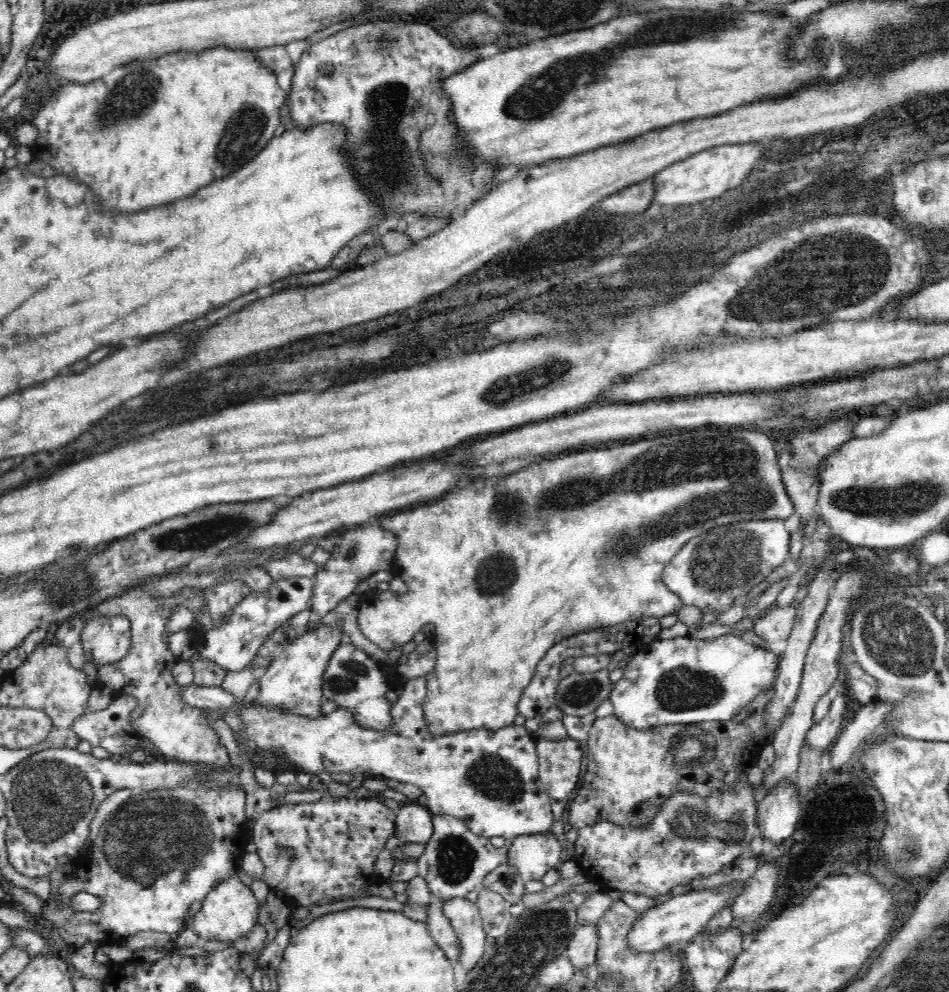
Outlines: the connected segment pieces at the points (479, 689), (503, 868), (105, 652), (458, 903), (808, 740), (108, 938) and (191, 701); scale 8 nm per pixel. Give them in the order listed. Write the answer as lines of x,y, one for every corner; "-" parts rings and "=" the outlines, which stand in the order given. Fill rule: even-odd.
696,430
692,434
666,436
656,440
642,440
636,444
626,444
610,450
592,450
578,452
574,456
556,458
550,462
534,464
530,468
522,468
516,474
476,479
465,486
444,494
438,500
432,500
410,509
380,515
375,523
395,534
397,551
393,565
395,576
400,576
407,584
408,592
368,592
359,597
359,615
357,624
362,634
384,651
400,651
404,644
413,640
416,632
426,624
434,624
433,638
437,646
437,664
430,674
426,674
427,694
422,704
426,725
433,735
450,735
455,732
490,729
495,731
514,722
518,716
518,701
524,688
530,684
537,664
548,653
548,650
560,641
590,632
614,626
626,620
642,622
646,618
662,618
668,614
677,613
683,606
680,597
672,592
663,581
663,570
669,560
695,536
720,526
729,525
742,520
786,520
795,514
794,505
786,492
781,479
779,457
774,451
772,440
762,430
722,430
722,432
702,432
-
504,572
520,572
514,576
510,586
504,586
=
508,862
500,864
482,880
482,888
501,894
509,906
517,904
525,893
526,882
=
122,615
88,621
81,632
86,659
95,666
114,664
125,658
131,647
131,624
=
466,897
454,898
454,900
448,900
448,902
442,902
442,911
446,914
446,917
451,921
451,925
458,935
458,941
460,941
460,962
467,972
473,969
473,966
484,956
486,946
487,934
483,930
482,918
477,908
477,904
470,902
=
840,691
838,696
832,700
830,710
826,713
826,716
818,724
814,723
810,727
805,736
805,746
813,746
813,748
824,750
838,738
843,729
844,712
848,708
848,705
846,705
848,697
844,693
845,691
=
229,784
224,787
176,787
171,789
156,789
150,792
142,792
140,795
131,796
119,809
112,813
102,824
99,830
98,837
93,841
91,848
86,850
88,853
88,862
84,867
75,867
73,878
67,878
58,886
57,894
54,894
48,904
42,906
42,916
50,924
55,926
55,934
61,939
63,944
67,944
73,948
78,948
90,944
90,942
98,942
101,945
116,945
117,942
130,938
138,932
168,932
168,934
176,934
185,928
185,920
191,905
195,901
203,902
206,895
216,886
219,886
223,881
236,877
239,874
242,857
245,852
249,837
246,834
247,830
246,819
246,793
240,787
240,784
-
78,892
90,892
98,896
103,901
103,908
98,913
78,913
72,905
72,896
=
192,683
180,687
178,699
191,708
220,710
224,715
234,706
234,696
220,686

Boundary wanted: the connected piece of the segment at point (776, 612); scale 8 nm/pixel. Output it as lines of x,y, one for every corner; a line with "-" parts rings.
791,604
786,608
777,607
773,611
758,616
756,622
753,622
754,632
766,642
786,640
796,618
797,608
792,607

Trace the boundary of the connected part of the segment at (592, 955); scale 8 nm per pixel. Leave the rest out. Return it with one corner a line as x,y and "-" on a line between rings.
586,924
580,926
574,932
567,946
567,956
571,960
575,970
584,971
586,966
592,966
597,960
598,950
597,925

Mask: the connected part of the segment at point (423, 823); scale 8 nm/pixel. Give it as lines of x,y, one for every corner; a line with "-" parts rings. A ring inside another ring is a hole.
418,802
402,804
395,818
395,836
400,841
427,844
433,833
432,813

